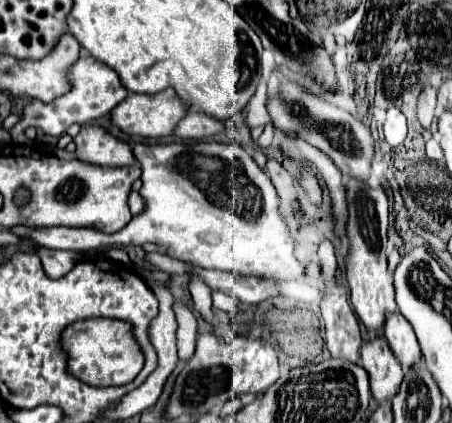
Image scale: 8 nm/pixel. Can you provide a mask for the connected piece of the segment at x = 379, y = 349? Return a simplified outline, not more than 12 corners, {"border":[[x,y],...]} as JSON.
{"border":[[383,335],[363,343],[361,365],[379,403],[397,395],[403,371]]}

